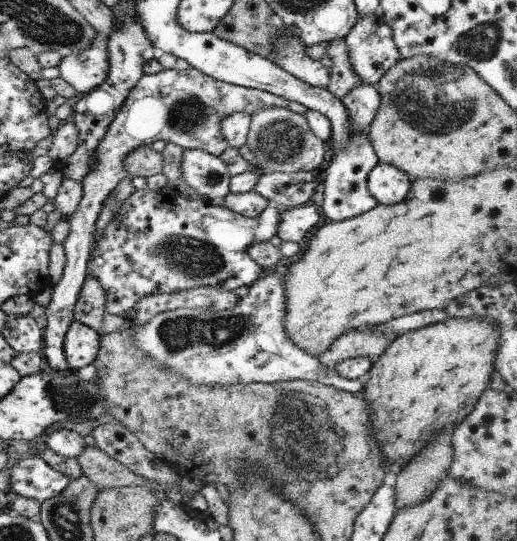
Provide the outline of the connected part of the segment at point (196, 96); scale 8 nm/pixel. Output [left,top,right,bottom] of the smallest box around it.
[42,67,307,371]

